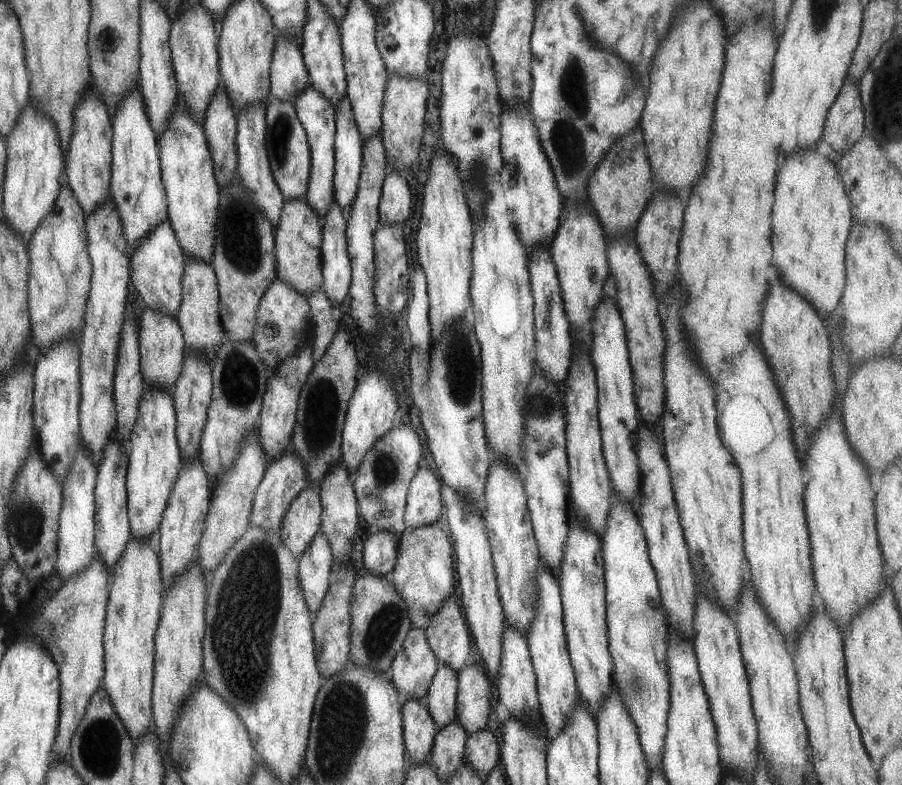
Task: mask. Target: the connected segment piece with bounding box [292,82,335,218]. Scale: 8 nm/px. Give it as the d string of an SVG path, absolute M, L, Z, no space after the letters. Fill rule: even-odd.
M311 82L305 85L292 102L297 119L305 132L310 149L310 172L306 187L306 202L322 218L333 202L332 177L334 174L334 106Z

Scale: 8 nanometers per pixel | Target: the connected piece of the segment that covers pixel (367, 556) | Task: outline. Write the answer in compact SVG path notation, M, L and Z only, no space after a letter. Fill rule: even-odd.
M377 531L363 544L363 567L373 575L389 576L396 560L397 535Z

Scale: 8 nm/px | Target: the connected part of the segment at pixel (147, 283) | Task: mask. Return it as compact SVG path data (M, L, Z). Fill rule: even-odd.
M165 216L163 221L148 230L144 237L141 237L138 243L130 252L128 260L129 283L131 290L139 296L141 302L148 308L155 309L161 313L169 313L175 316L181 301L180 283L183 275L184 252L180 248L179 242L175 237L175 232L171 227L170 221Z

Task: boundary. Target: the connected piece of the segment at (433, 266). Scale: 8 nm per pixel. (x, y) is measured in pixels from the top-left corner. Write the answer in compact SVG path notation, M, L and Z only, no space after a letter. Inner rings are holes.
M437 142L429 164L427 164L427 180L423 186L423 207L417 234L415 234L417 259L426 277L426 292L428 295L428 320L430 323L430 336L434 341L442 328L452 319L463 317L464 309L469 305L468 287L470 278L470 249L472 244L471 214L465 199L462 179L459 178L458 165L441 142Z

